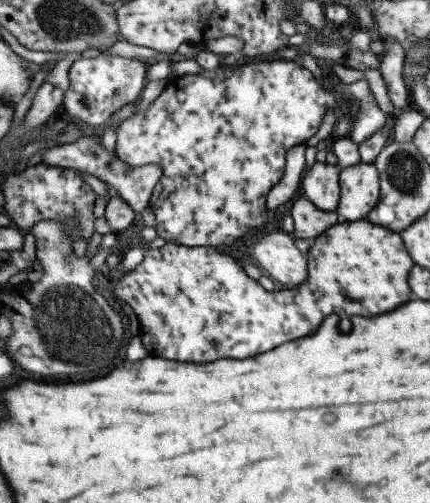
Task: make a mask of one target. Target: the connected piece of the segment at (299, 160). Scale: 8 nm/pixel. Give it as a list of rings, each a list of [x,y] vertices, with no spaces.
[[[302,144],[292,147],[286,153],[284,175],[280,182],[267,193],[267,209],[276,209],[278,205],[282,205],[288,199],[292,199],[292,195],[301,186],[302,177],[306,173],[304,171],[306,166],[305,149],[306,144]]]

